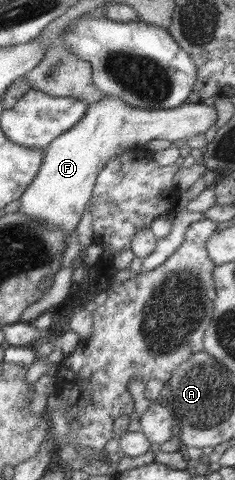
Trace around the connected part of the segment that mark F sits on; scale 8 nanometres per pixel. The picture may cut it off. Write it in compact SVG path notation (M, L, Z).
M103 97L97 102L89 104L89 109L75 125L67 131L52 139L43 150L43 159L35 177L19 196L19 207L17 212L30 218L41 220L44 225L57 226L65 235L65 247L67 237L75 229L79 221L85 203L90 201L97 174L106 166L109 161L118 155L133 149L135 146L143 146L151 139L163 139L163 141L175 141L188 138L198 133L205 134L206 129L217 119L215 107L207 107L203 103L183 103L176 109L160 109L149 111L143 107L131 107L123 103L119 97Z

